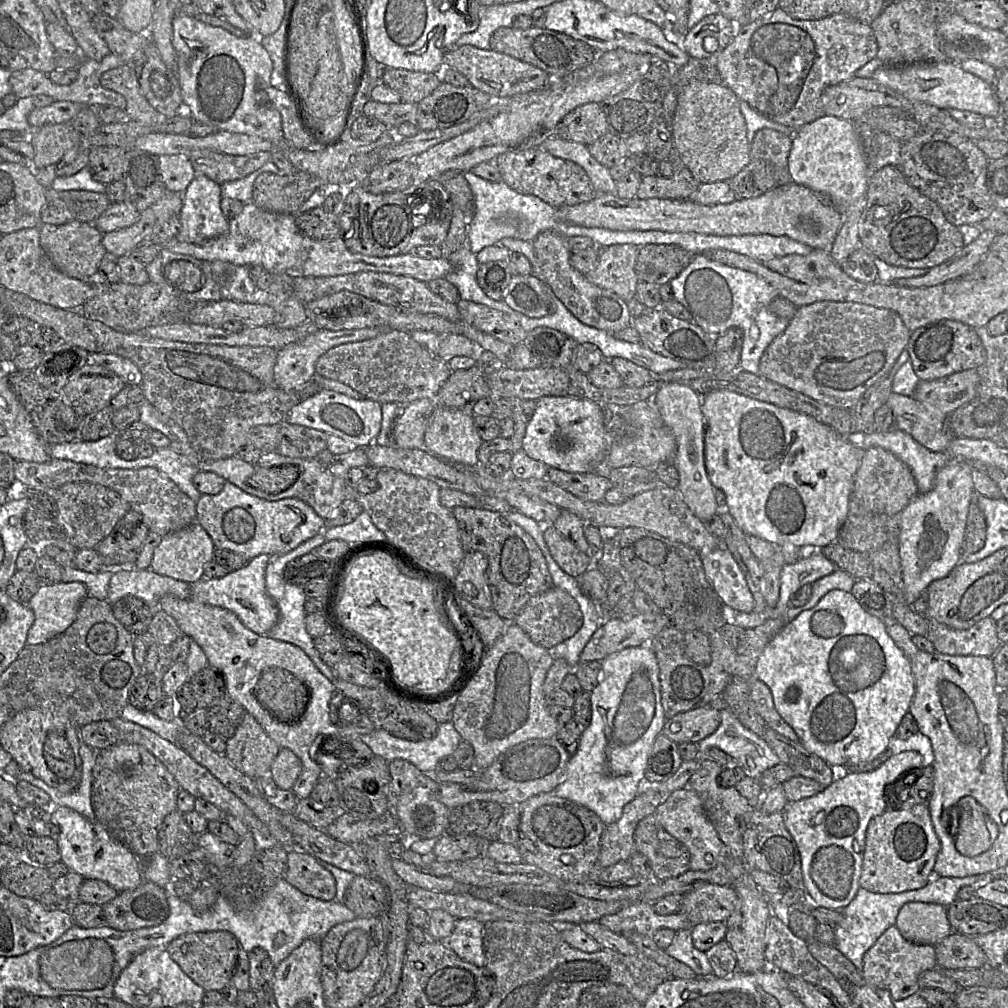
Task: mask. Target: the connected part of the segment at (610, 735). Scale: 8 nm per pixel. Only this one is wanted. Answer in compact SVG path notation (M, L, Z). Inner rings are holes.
M649 645L625 648L606 657L601 665L599 683L591 692L591 722L582 732L576 752L567 761L563 779L550 793L590 809L608 825L621 817L624 805L643 788L648 757L666 717L661 704L659 667Z

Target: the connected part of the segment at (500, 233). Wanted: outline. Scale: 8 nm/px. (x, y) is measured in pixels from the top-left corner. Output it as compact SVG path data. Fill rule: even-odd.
M472 172L464 173L465 179L468 182L472 193L475 198L476 212L472 220L468 224L468 239L467 247L475 255L479 253L485 247L496 245L503 238L515 238L524 241L532 242L540 233L545 231L551 231L558 233L565 238L571 238L574 236L569 236L569 234L564 234L556 231L558 227L558 221L562 221L559 218L558 208L554 208L548 203L544 202L540 198L534 195L524 195L511 189L503 181L490 182L485 179L476 176Z

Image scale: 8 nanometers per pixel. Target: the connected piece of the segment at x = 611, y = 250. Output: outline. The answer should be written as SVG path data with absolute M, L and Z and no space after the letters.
M618 244L600 249L595 268L586 275L594 285L609 290L625 302L636 296L636 261L640 247Z

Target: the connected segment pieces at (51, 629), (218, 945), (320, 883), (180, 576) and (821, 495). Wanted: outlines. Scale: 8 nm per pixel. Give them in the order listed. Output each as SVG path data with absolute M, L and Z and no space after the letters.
M81 582L41 584L27 603L35 615L27 645L42 644L64 632L74 622L78 608L87 596L87 589Z
M227 931L183 934L171 941L166 950L182 971L205 991L221 991L231 985L234 964L238 965L241 944Z
M287 853L284 879L307 896L323 901L334 900L336 896L335 878L308 853Z
M197 522L162 537L155 548L150 569L163 576L193 584L204 575L205 566L214 559L216 547L205 529Z
M716 390L703 395L701 411L704 424L705 468L709 480L716 489L724 492L726 509L745 534L757 536L775 545L793 544L805 549L805 554L821 550L822 547L837 540L840 528L849 513L854 476L864 453L861 446L840 435L831 426L818 421L811 415L779 407L729 390Z

